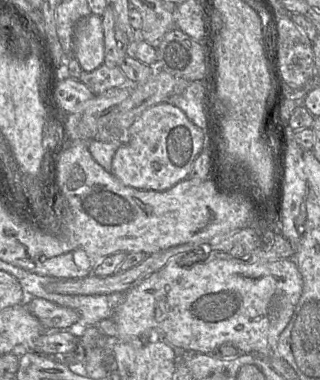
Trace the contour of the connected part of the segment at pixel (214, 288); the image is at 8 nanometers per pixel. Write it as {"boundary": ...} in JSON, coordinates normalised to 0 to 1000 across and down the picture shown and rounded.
{"boundary":[[[550,671],[506,708],[388,774],[388,789],[350,832],[369,895],[425,908],[516,897],[563,932],[666,932],[706,903],[725,905],[753,929],[853,929],[944,774],[947,732],[916,682],[759,689],[731,679],[672,679],[569,700],[563,684],[572,671]]]}

